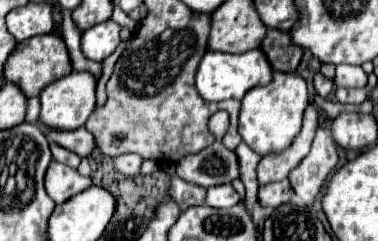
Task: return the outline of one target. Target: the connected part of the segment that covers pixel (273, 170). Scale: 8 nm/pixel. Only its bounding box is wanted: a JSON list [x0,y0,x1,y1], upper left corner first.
[257,107,319,187]

